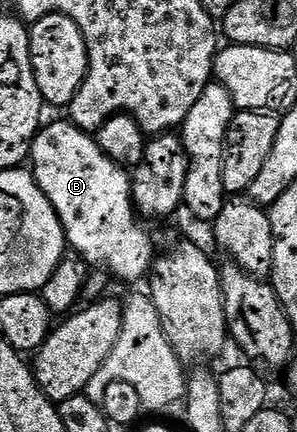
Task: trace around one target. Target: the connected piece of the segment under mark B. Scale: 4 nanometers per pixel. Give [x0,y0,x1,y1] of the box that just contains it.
[28,121,156,283]

